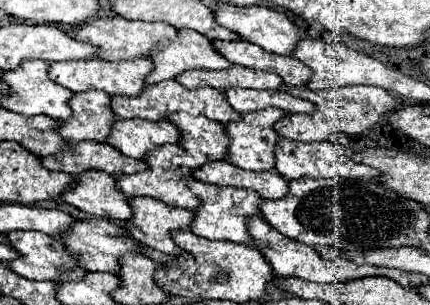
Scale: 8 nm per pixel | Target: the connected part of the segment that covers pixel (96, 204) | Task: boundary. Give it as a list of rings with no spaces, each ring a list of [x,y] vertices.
[[[93,169],[93,171],[85,171],[81,175],[75,175],[73,179],[75,179],[73,187],[59,195],[65,203],[69,203],[69,205],[73,205],[79,211],[85,211],[89,215],[105,217],[111,221],[127,221],[131,217],[131,207],[127,203],[127,197],[115,189],[115,177],[113,175]]]

